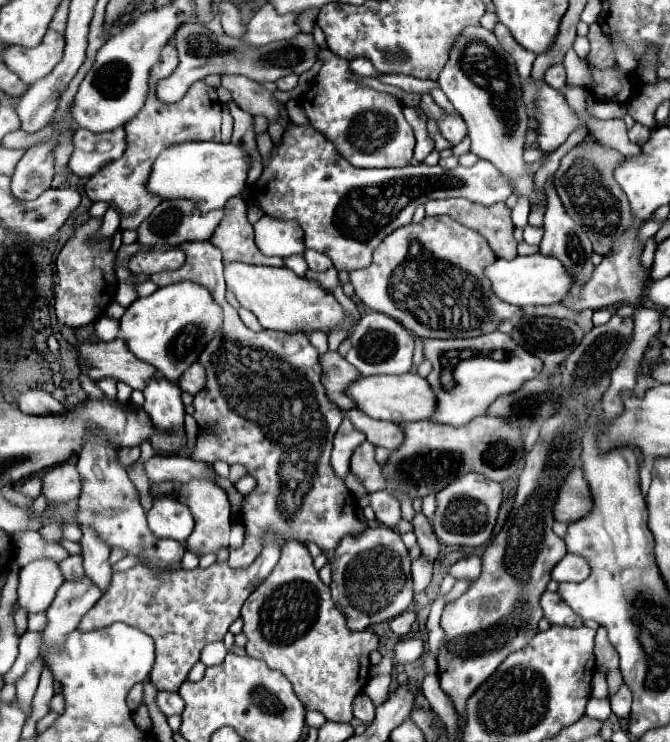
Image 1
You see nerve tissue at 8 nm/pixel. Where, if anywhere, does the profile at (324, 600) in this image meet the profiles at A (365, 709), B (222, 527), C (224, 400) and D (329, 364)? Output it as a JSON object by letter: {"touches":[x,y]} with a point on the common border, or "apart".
{"A":{"touches":[352,703]},"B":"apart","C":{"touches":[293,539]},"D":"apart"}

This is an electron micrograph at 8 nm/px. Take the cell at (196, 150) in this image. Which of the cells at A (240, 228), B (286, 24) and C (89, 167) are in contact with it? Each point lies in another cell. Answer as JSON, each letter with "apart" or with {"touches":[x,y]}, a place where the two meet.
{"A":{"touches":[230,198]},"B":"apart","C":"apart"}

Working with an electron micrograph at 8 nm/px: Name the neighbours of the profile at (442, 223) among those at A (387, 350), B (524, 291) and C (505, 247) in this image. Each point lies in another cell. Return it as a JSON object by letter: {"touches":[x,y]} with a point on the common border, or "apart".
{"A":{"touches":[393,319]},"B":{"touches":[493,292]},"C":{"touches":[468,228]}}

